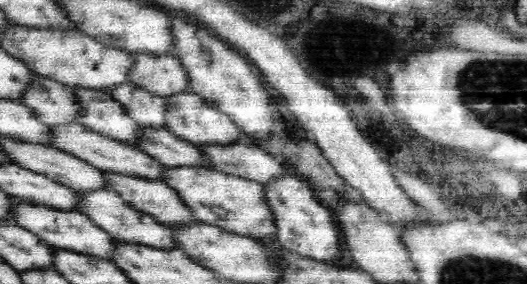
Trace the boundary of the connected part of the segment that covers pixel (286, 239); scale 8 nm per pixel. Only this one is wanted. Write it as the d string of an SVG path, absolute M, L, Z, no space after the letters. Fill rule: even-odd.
M284 173L282 177L264 185L265 197L274 214L276 241L288 251L314 261L333 264L340 251L342 233L335 221L333 211L314 198L315 192L295 176Z

